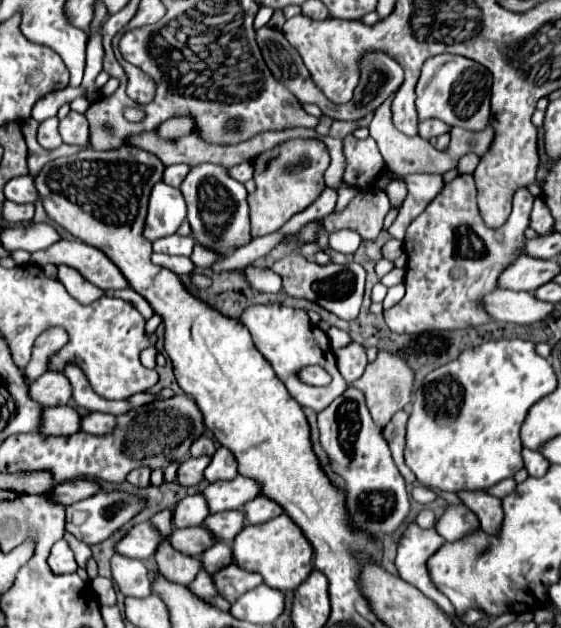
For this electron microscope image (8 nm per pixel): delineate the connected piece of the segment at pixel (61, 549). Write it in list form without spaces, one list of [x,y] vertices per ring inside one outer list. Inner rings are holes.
[[[61,539],[61,541],[57,541],[53,545],[51,555],[49,555],[49,567],[55,573],[75,573],[77,571],[73,551],[71,551],[71,547],[69,547],[69,543],[65,539]]]

